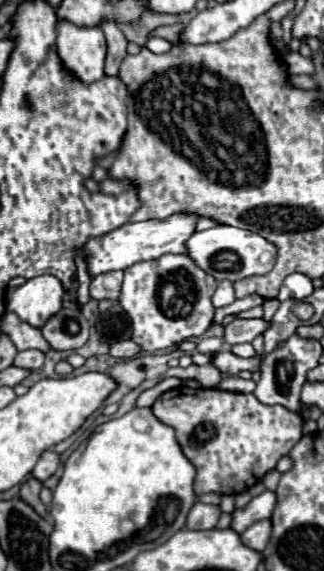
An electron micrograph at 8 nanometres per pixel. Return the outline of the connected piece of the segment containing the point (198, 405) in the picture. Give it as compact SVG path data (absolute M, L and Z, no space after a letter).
M186 385L162 393L152 413L176 431L176 439L196 467L194 491L236 495L258 483L278 459L288 455L302 437L302 419L280 405L264 405L252 393L230 393L220 389L190 389Z

